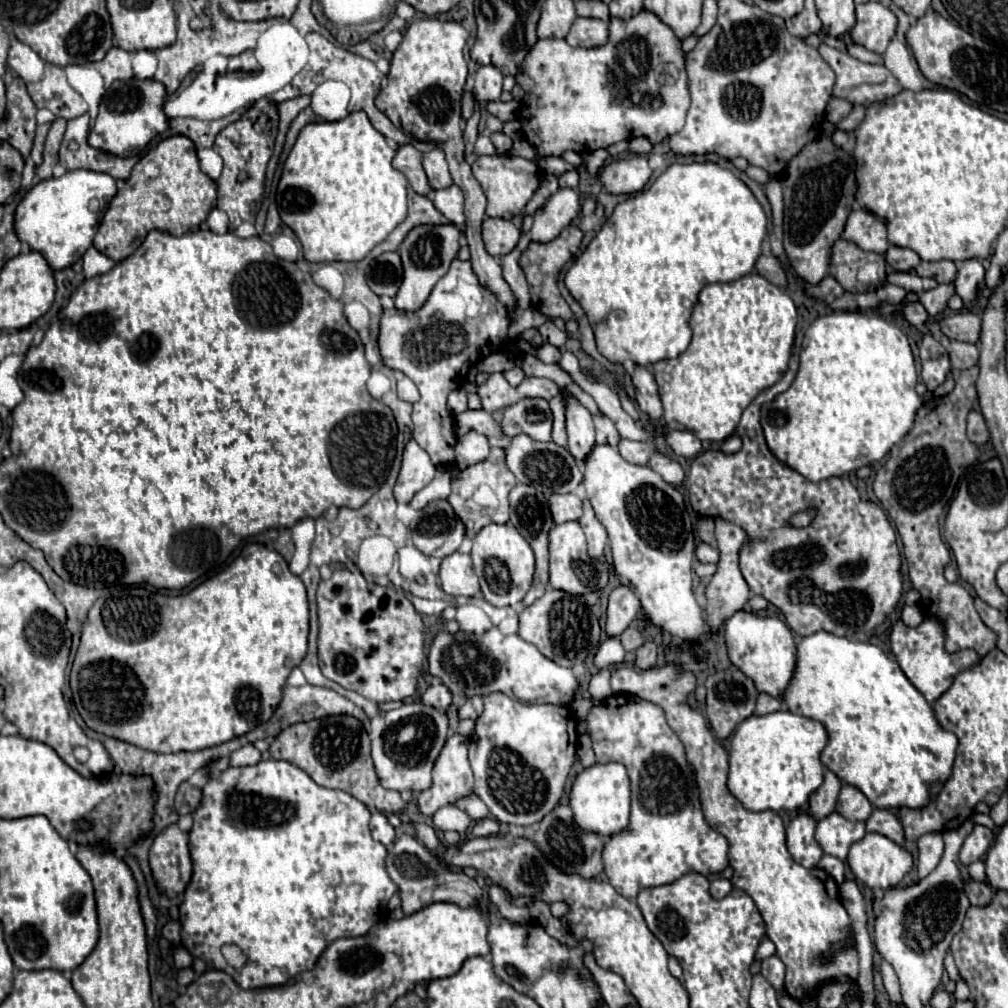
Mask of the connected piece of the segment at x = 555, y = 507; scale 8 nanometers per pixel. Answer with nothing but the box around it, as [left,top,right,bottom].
[549,494,581,524]

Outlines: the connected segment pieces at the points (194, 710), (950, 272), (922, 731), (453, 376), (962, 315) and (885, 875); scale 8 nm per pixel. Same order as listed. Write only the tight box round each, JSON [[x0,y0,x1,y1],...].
[[71,544,309,754],[929,260,957,284],[785,632,957,808],[379,258,511,468],[939,312,981,342],[847,834,913,890]]

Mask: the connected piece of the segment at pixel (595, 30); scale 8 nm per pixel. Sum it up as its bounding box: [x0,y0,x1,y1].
[567,18,609,48]

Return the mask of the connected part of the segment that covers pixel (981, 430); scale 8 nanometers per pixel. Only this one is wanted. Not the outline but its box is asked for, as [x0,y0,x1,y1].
[967,410,989,446]

